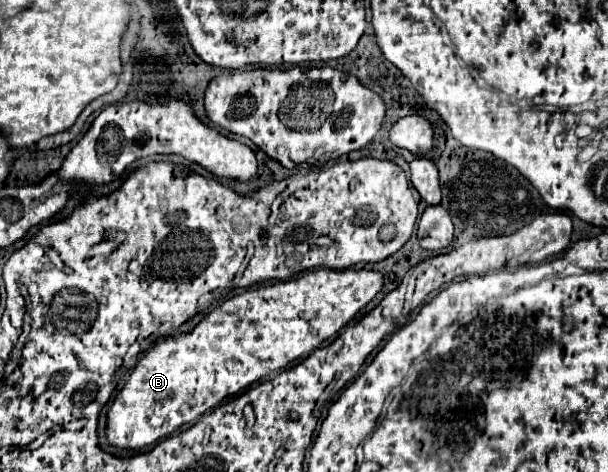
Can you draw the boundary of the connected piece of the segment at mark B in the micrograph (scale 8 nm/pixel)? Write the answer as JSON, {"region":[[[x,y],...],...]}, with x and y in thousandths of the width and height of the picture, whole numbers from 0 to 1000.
{"region":[[[516,570],[497,587],[405,612],[395,625],[368,633],[313,706],[283,710],[263,722],[227,765],[211,811],[191,837],[178,871],[178,934],[197,951],[234,951],[286,917],[293,905],[319,896],[365,845],[388,837],[438,794],[474,778],[493,756],[510,752],[526,735],[526,727],[549,714],[572,680],[579,680],[582,667],[628,612],[628,600],[632,591],[622,574]]]}

